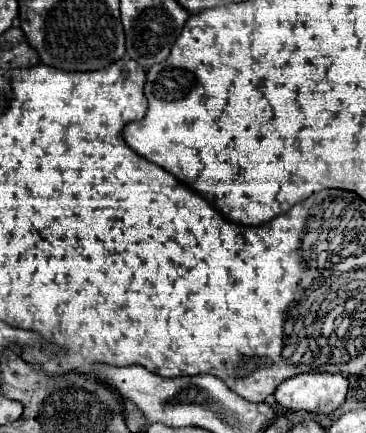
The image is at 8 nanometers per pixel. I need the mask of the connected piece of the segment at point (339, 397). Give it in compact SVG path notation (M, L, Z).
M298 374L284 380L274 398L280 406L288 410L306 410L332 414L344 404L348 392L348 380L342 374Z

